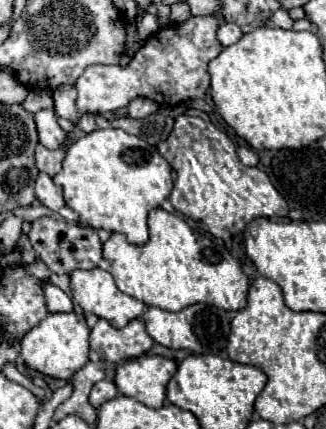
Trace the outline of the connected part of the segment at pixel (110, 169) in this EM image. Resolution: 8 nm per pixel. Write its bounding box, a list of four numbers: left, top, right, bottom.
[53,128,173,244]

